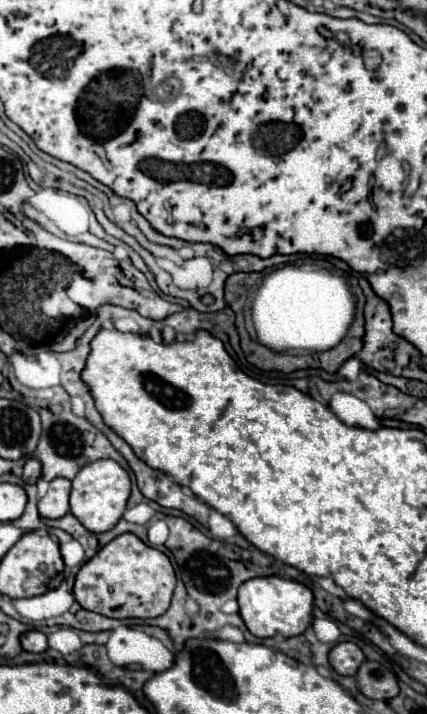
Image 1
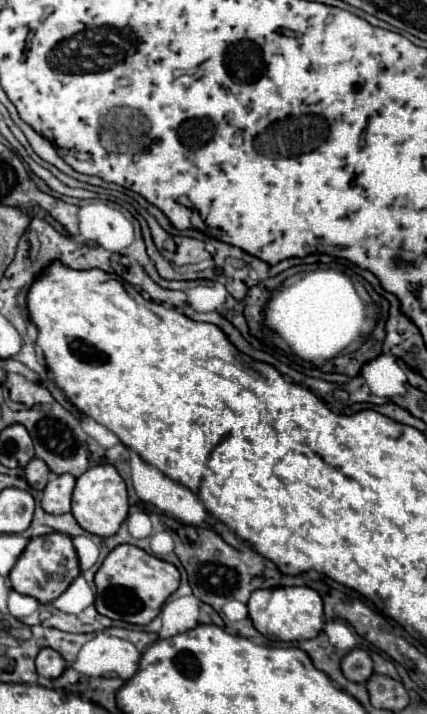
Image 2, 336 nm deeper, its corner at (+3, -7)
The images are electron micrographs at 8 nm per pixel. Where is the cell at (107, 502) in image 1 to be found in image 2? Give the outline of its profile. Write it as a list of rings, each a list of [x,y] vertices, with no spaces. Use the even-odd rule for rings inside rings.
[[[112,465],[90,467],[84,475],[76,479],[76,489],[72,495],[72,515],[80,527],[98,537],[112,537],[120,523],[128,515],[128,493],[126,483]]]

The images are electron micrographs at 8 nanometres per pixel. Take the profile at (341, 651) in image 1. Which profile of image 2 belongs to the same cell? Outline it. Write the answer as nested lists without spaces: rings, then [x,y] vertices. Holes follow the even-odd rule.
[[[352,649],[344,659],[342,659],[342,673],[346,679],[356,681],[356,683],[366,683],[368,677],[372,675],[372,659],[368,657],[366,651],[362,649]]]

